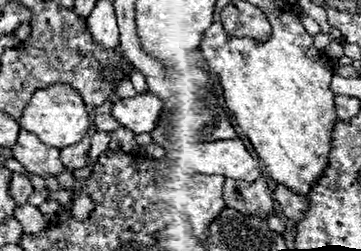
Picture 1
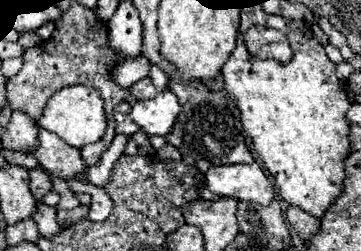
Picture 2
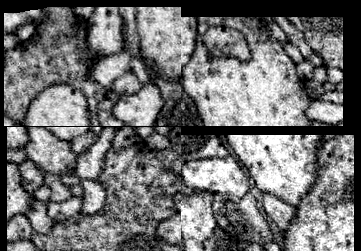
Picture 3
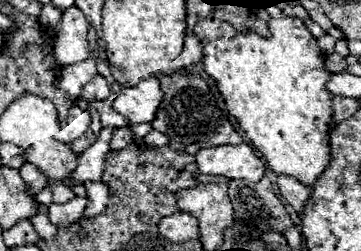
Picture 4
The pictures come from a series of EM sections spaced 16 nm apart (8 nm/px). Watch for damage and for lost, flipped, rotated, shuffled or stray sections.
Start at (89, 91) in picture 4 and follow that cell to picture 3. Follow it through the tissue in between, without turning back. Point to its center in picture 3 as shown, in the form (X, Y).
(127, 84)

